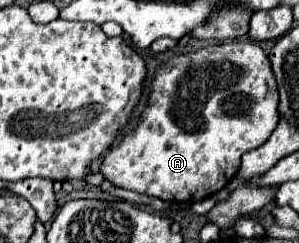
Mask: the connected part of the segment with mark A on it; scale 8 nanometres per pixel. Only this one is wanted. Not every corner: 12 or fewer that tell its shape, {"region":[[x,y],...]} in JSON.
{"region":[[253,41],[173,55],[105,153],[115,187],[195,203],[269,139]]}

